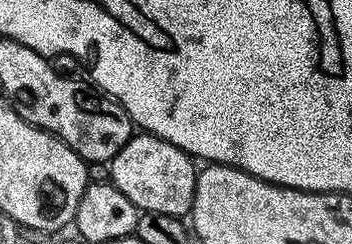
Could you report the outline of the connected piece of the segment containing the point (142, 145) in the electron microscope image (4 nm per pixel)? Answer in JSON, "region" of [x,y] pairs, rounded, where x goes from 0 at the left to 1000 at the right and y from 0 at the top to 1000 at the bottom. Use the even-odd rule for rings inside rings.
{"region":[[[381,549],[361,598],[349,598],[349,615],[338,615],[338,631],[307,660],[307,680],[318,754],[349,779],[349,795],[361,795],[361,811],[372,811],[401,869],[486,877],[517,893],[545,873],[565,689],[551,643],[509,598],[446,557]]]}

